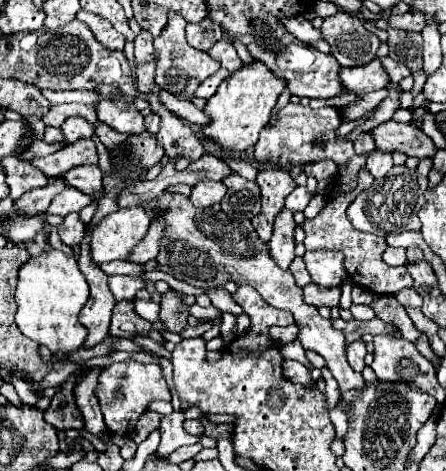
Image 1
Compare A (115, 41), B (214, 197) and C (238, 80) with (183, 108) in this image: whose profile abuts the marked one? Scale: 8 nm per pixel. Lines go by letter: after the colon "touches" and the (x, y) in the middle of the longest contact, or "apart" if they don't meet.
A: apart
B: apart
C: touches (205, 115)

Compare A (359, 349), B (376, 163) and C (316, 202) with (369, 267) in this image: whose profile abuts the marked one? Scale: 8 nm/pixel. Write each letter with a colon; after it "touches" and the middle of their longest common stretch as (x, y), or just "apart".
A: apart
B: touches (369, 172)
C: touches (320, 211)

